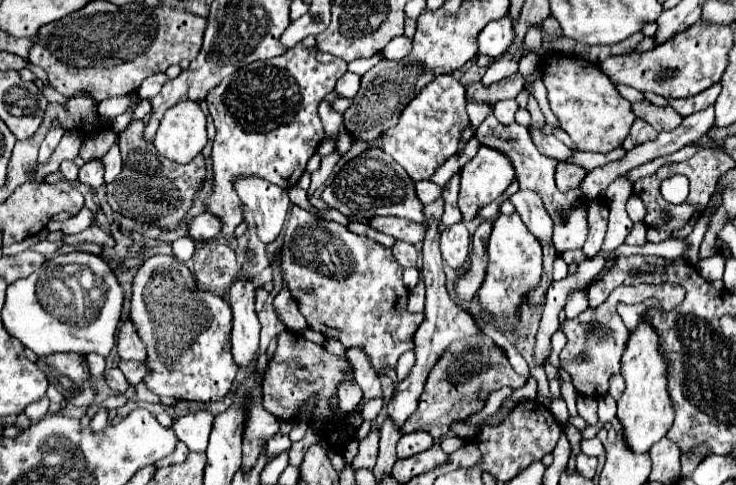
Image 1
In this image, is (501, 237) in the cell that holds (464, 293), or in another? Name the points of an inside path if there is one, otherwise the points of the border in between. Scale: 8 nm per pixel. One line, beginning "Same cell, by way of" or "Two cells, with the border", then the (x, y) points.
Two cells, with the border (477, 294), (477, 291), (481, 288), (481, 285), (485, 280), (485, 275), (487, 272), (488, 244), (493, 230), (493, 223)

